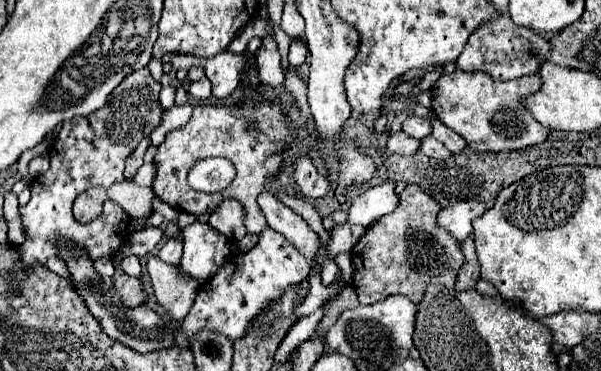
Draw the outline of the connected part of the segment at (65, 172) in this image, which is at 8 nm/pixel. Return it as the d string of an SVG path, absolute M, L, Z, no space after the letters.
M139 69L113 89L109 105L101 107L89 117L63 121L63 127L49 153L51 169L45 175L33 179L31 201L19 207L27 239L17 249L25 265L31 265L35 261L45 263L51 255L55 255L55 241L59 237L71 237L71 241L77 241L79 247L85 247L89 251L91 259L117 255L127 239L129 215L115 201L107 199L103 203L103 213L91 223L81 225L73 219L71 205L75 197L89 187L107 189L115 181L123 181L125 159L135 151L143 137L151 135L151 131L161 125L161 117L165 111L159 103L159 91L161 83L151 77L149 69Z

